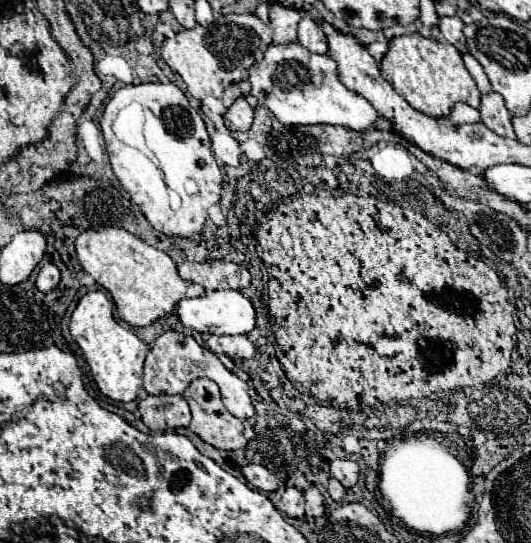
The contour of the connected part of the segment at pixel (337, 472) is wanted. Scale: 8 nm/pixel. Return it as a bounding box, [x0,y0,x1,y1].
[331,461,359,489]

